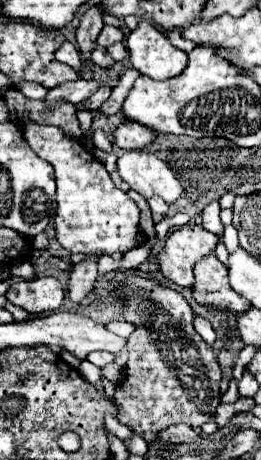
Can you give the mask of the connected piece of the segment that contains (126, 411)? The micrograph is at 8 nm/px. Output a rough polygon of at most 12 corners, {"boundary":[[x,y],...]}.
{"boundary":[[131,271],[99,295],[137,325],[117,421],[147,443],[205,425],[217,351],[183,293]]}

